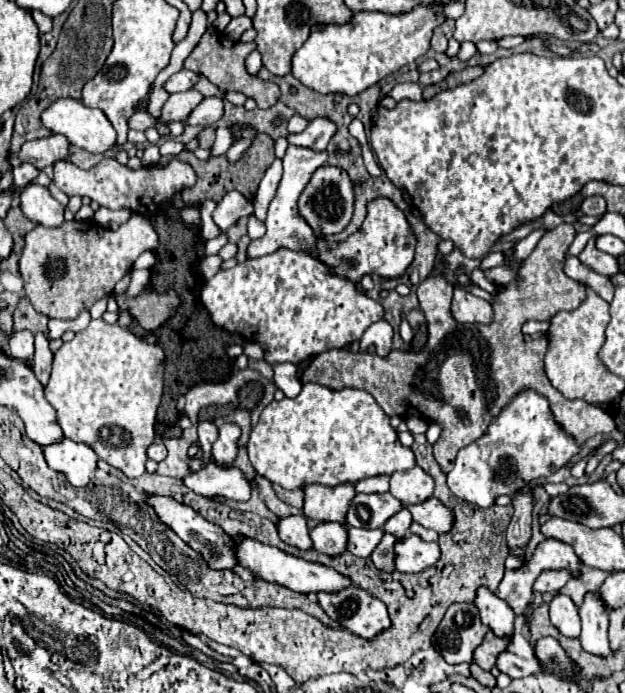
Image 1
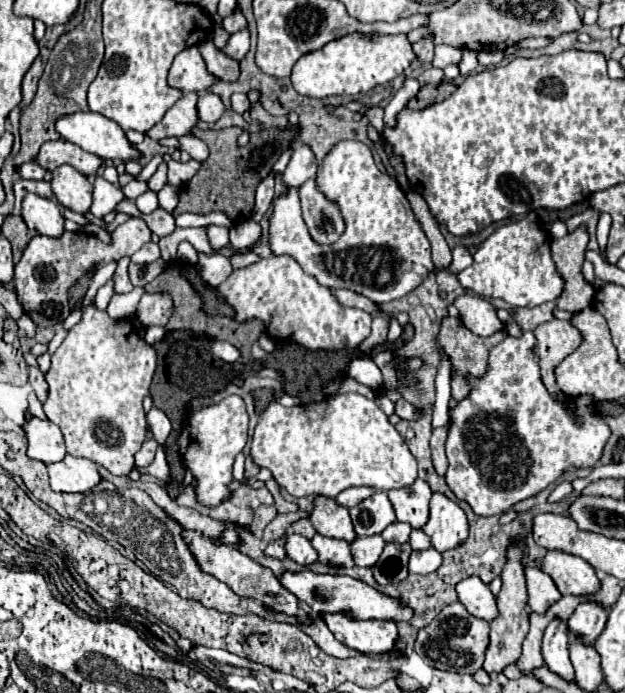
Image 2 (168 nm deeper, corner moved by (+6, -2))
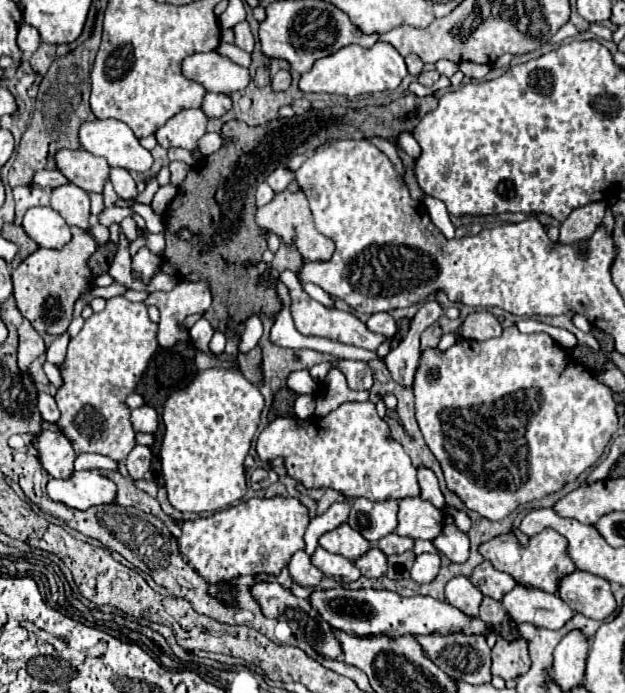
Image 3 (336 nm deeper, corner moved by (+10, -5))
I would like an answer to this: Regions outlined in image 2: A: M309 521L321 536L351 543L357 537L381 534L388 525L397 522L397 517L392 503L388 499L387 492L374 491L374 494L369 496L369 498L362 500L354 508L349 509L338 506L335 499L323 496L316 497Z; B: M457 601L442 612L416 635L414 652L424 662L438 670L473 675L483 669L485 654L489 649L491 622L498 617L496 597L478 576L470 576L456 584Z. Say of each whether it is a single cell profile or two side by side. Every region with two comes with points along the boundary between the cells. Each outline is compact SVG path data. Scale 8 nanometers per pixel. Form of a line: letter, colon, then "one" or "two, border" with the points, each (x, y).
A: two, border (349, 509), (348, 512), (353, 530), (357, 536)
B: two, border (457, 601), (469, 613), (486, 619), (490, 623)

